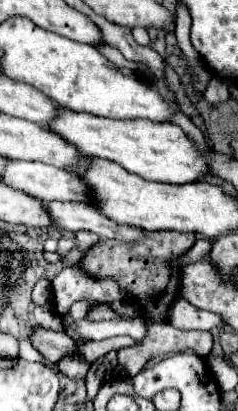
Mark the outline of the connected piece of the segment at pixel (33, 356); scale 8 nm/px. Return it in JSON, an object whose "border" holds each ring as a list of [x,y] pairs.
{"border":[[[24,338],[19,343],[18,357],[31,362],[42,362],[44,358],[33,348],[29,338]]]}

